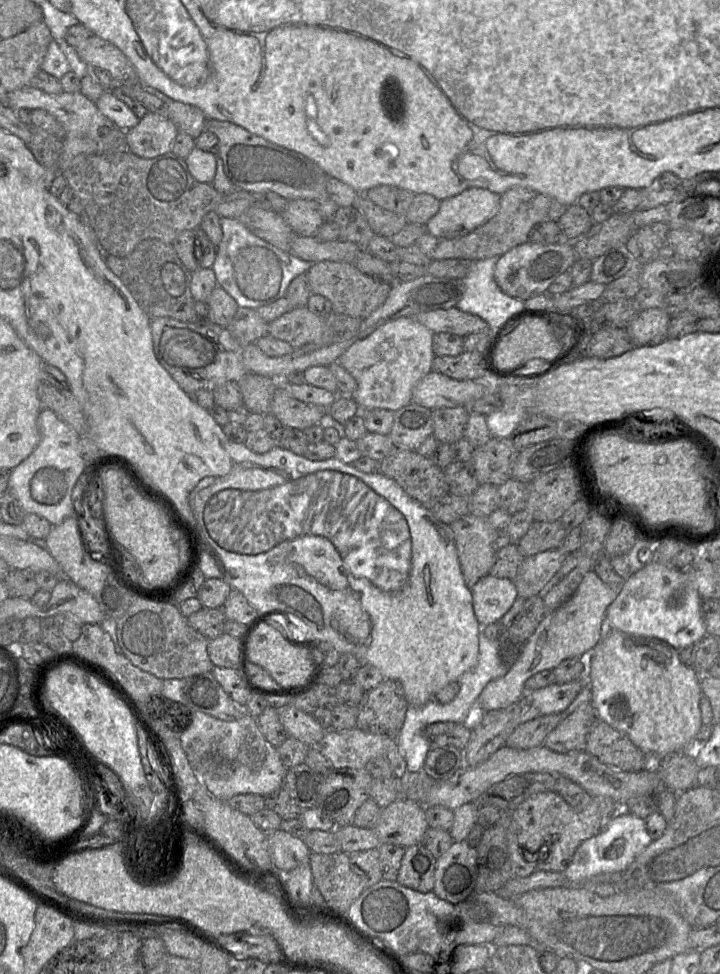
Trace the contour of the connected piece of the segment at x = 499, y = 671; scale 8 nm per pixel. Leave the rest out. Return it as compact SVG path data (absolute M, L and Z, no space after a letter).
M480 636L477 664L457 680L460 690L457 696L449 703L429 701L422 706L409 705L404 724L396 736L397 745L406 760L407 772L417 773L423 770L424 761L431 746L429 739L424 735L426 726L437 722L470 723L478 716L478 698L484 687L494 679L504 676L508 668L499 659L498 641Z

